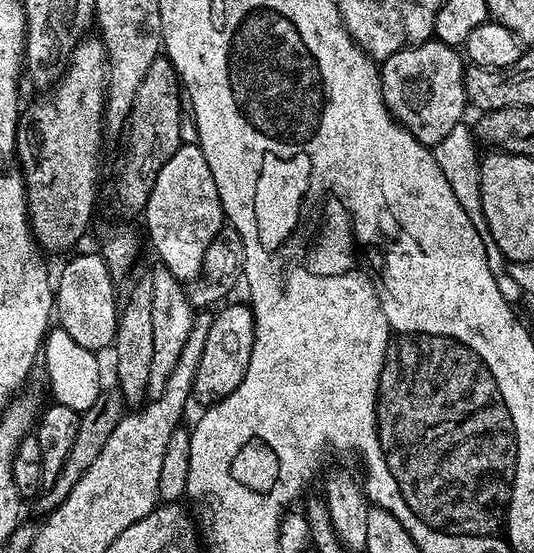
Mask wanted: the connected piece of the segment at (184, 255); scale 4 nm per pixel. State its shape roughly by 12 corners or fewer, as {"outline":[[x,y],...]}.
{"outline":[[200,147],[160,168],[142,219],[159,263],[203,273],[225,227]]}

